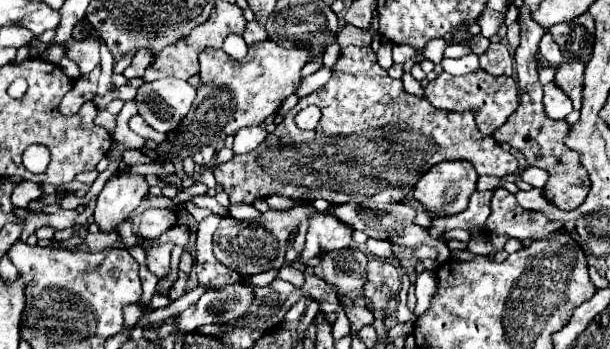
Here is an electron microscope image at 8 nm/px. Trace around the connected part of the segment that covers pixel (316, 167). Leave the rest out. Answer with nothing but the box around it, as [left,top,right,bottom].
[214,46,518,208]

